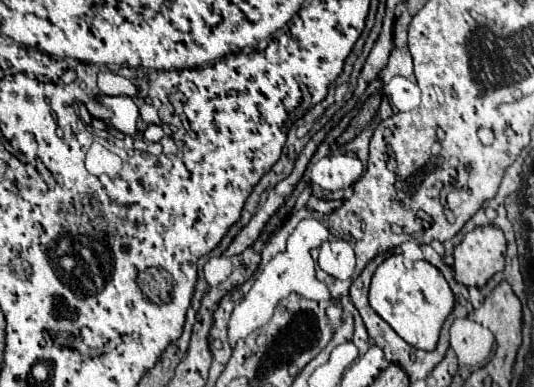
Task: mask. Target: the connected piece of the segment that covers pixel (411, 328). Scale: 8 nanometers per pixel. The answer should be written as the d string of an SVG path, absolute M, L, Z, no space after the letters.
M391 254L373 274L369 304L405 342L421 350L433 350L439 338L439 330L453 310L455 298L443 274L435 266L425 260L417 260L411 266L405 266L401 254Z

